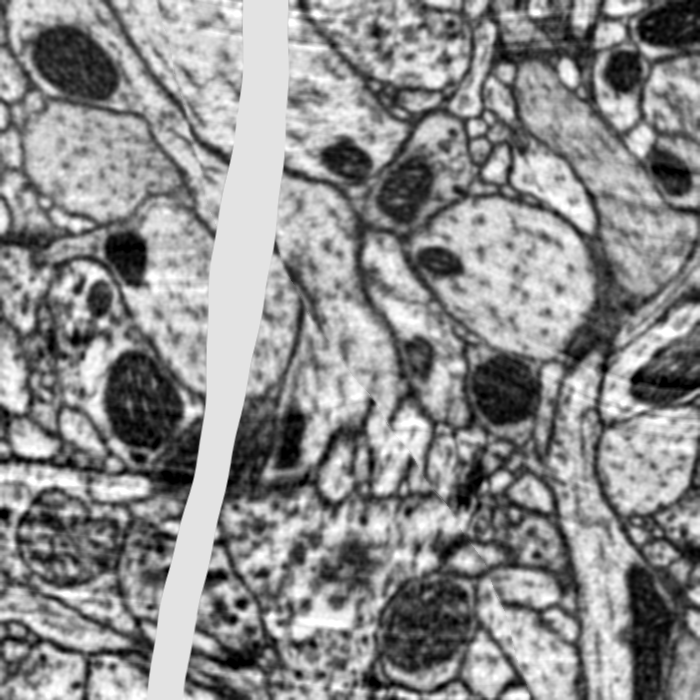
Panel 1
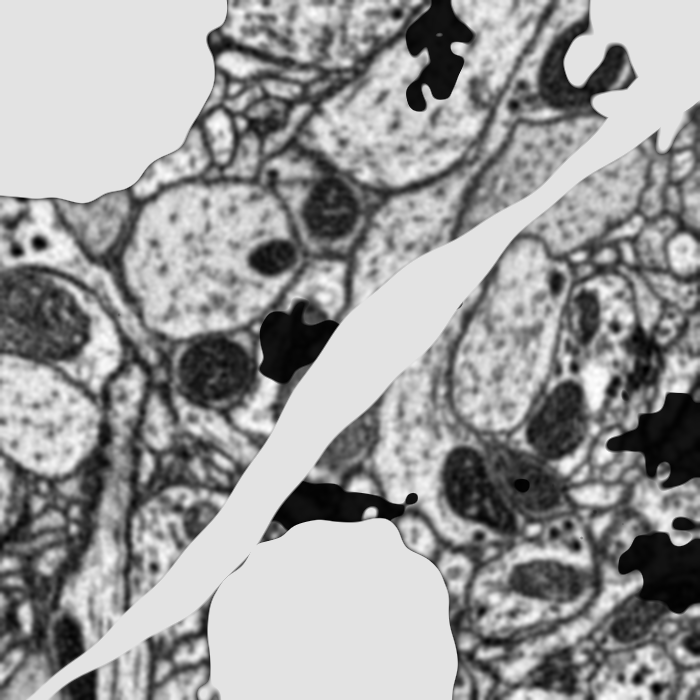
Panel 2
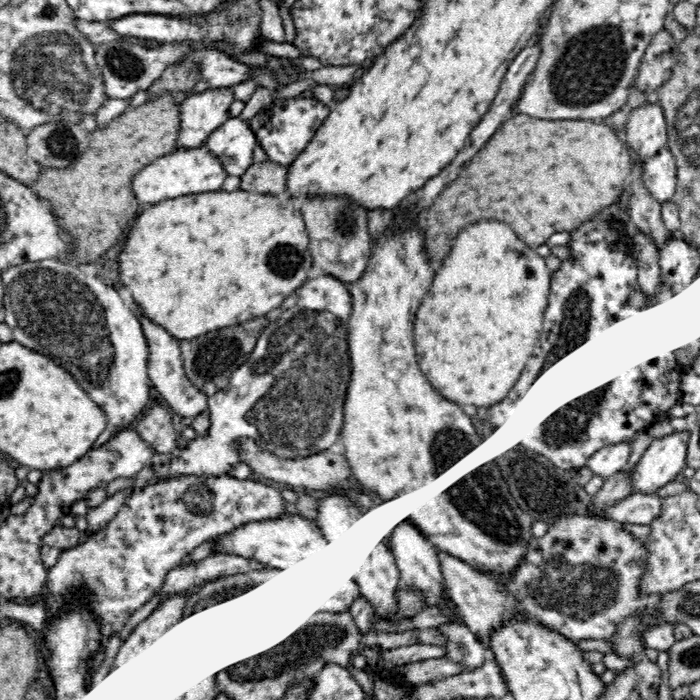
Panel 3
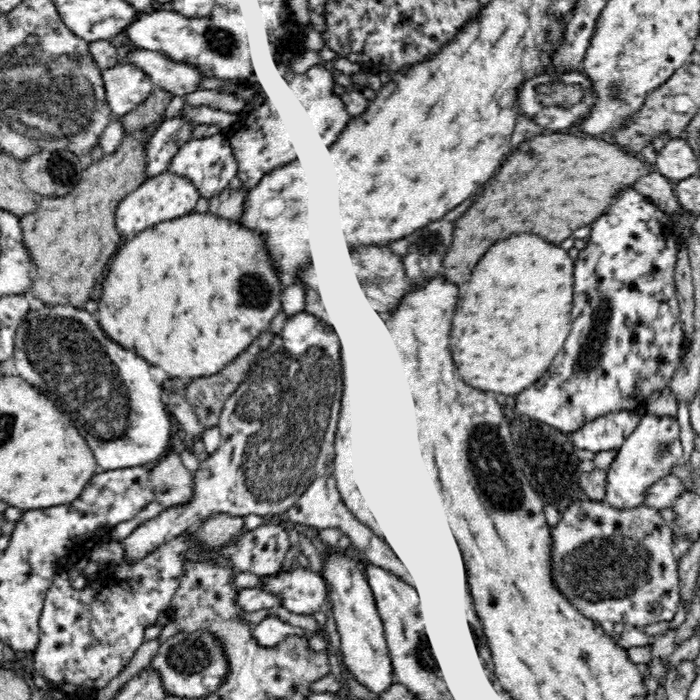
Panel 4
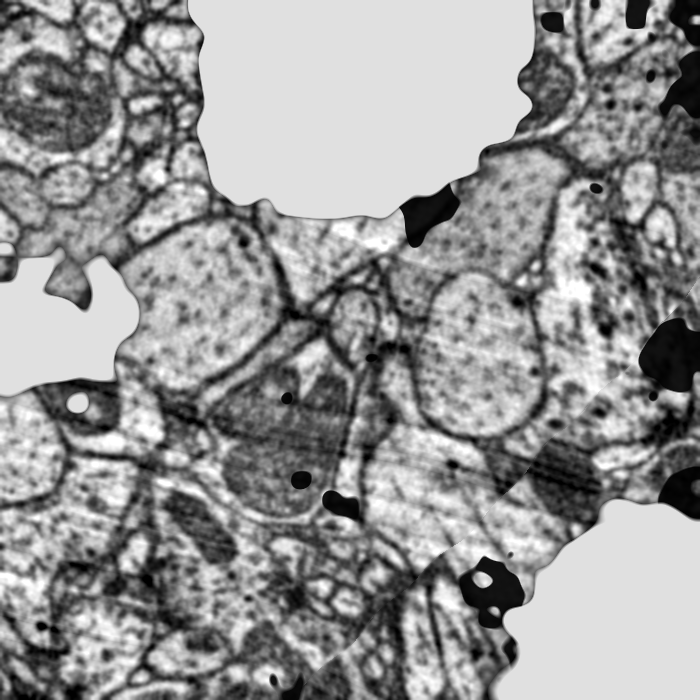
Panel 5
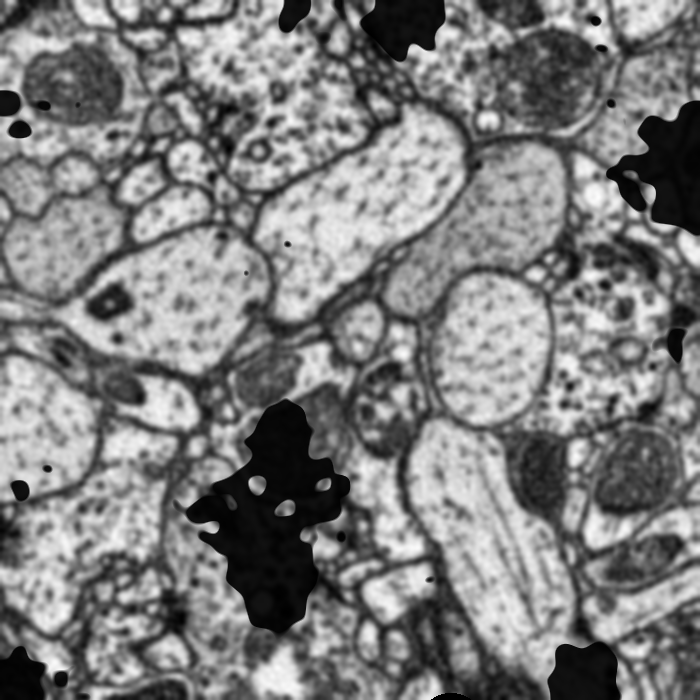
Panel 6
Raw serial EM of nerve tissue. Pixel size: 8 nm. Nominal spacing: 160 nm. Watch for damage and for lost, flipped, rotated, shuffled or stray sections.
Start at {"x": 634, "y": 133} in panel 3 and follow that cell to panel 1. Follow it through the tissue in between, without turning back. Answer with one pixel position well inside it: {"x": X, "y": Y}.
{"x": 6, "y": 81}

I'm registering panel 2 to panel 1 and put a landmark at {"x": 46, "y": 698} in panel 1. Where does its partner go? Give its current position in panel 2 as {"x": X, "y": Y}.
{"x": 644, "y": 699}

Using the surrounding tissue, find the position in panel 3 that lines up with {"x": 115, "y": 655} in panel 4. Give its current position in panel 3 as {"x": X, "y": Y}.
{"x": 123, "y": 621}

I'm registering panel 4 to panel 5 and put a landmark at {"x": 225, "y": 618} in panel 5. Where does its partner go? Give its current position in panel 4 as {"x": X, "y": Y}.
{"x": 205, "y": 633}

